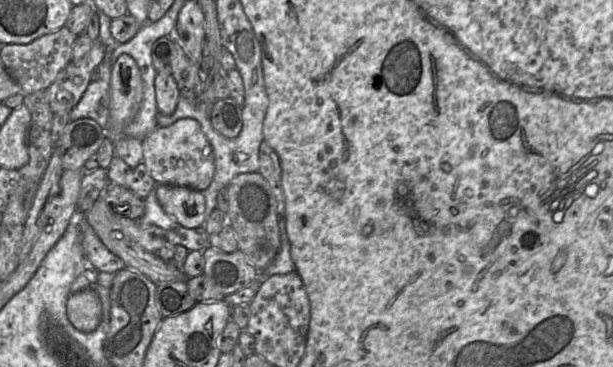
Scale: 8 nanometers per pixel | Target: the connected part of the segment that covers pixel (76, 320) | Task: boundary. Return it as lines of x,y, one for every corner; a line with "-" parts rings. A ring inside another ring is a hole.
95,288
71,293
66,303
66,314
71,324
83,332
92,332
102,320
102,303

